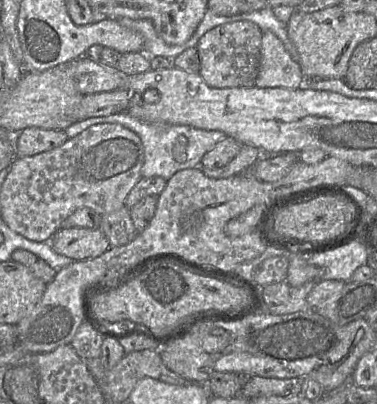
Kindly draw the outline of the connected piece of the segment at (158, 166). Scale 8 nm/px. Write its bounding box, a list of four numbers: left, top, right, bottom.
[66,112,226,180]

